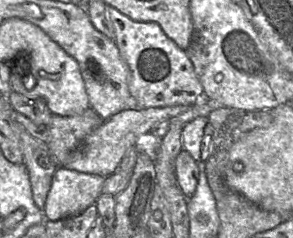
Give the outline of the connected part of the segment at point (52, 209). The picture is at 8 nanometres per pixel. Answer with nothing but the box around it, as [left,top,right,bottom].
[44,167,106,221]

